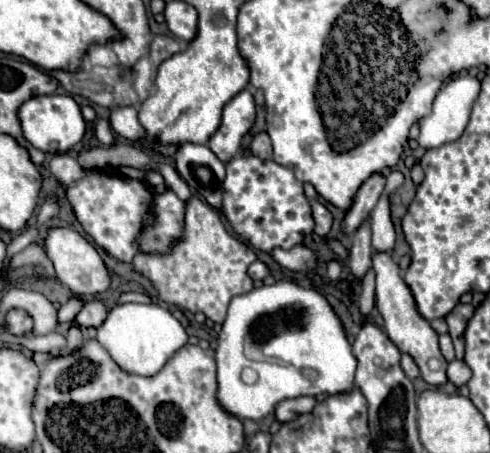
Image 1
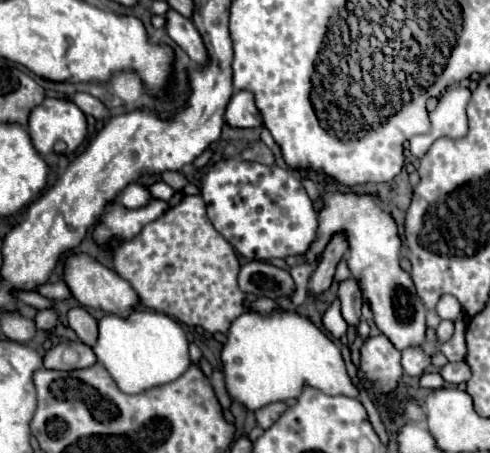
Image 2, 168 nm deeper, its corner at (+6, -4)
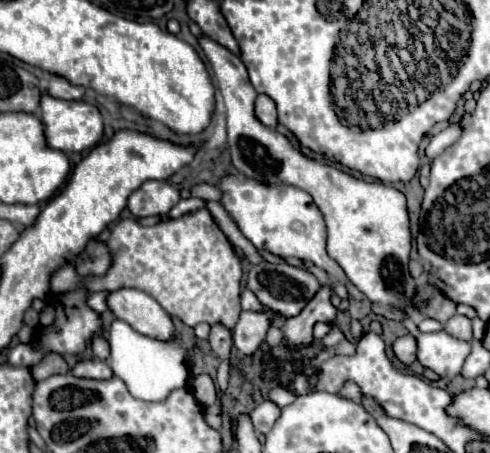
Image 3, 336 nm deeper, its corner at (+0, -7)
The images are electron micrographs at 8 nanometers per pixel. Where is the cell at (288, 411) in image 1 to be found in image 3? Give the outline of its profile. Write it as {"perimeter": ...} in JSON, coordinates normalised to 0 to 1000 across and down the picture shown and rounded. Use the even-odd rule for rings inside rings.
{"perimeter":[[[541,881],[537,890],[529,890],[529,894],[512,907],[512,929],[516,929],[516,938],[520,938],[520,947],[524,947],[529,956],[541,956],[541,960],[545,960],[545,956],[553,951],[557,934],[565,929],[569,912],[573,912],[573,903],[569,903],[557,885]]]}

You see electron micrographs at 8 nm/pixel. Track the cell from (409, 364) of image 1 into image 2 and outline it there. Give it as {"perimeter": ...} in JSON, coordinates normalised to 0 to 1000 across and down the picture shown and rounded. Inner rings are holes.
{"perimeter":[[[831,768],[818,777],[822,821],[835,830],[859,830],[876,808],[876,781],[867,768]]]}

